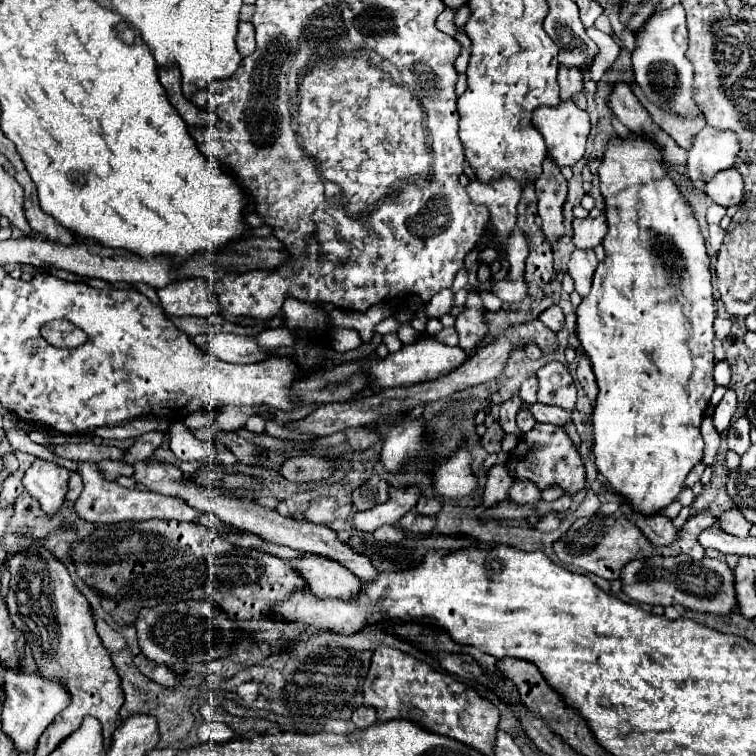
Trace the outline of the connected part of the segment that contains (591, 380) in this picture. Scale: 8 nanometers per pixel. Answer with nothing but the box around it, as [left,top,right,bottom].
[577,358,597,402]

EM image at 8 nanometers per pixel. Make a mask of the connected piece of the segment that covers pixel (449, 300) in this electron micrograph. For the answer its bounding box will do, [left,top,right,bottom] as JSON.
[425,290,453,318]

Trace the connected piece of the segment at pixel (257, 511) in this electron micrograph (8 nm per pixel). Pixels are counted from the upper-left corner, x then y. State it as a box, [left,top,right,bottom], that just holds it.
[135,462,379,580]

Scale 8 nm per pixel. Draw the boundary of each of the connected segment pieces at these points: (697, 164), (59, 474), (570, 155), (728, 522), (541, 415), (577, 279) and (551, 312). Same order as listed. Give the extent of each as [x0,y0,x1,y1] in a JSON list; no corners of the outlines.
[[687,126,739,180],[23,458,69,516],[533,102,589,168],[719,508,751,538],[529,404,573,426],[567,250,599,296],[539,306,565,332]]

